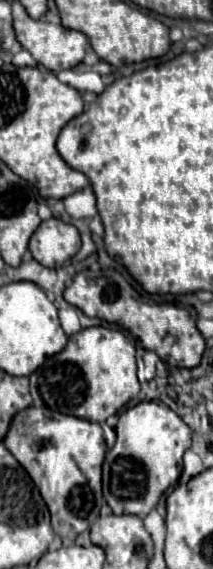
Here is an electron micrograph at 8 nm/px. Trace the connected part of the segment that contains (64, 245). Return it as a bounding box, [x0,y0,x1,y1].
[29,218,81,268]

